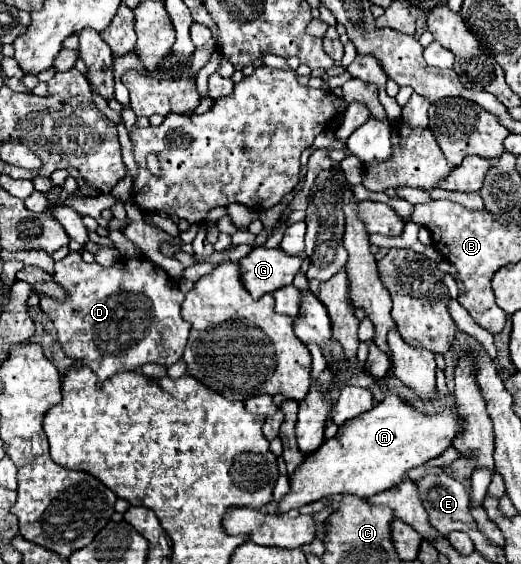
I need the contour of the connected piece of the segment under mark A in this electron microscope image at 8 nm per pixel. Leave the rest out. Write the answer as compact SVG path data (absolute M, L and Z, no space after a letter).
M389 395L371 411L343 423L333 439L325 439L315 453L305 457L289 477L289 493L277 503L275 513L283 515L331 495L371 497L395 487L409 469L439 457L453 443L459 429L461 421L451 409L443 409L439 415L423 415L397 395Z

